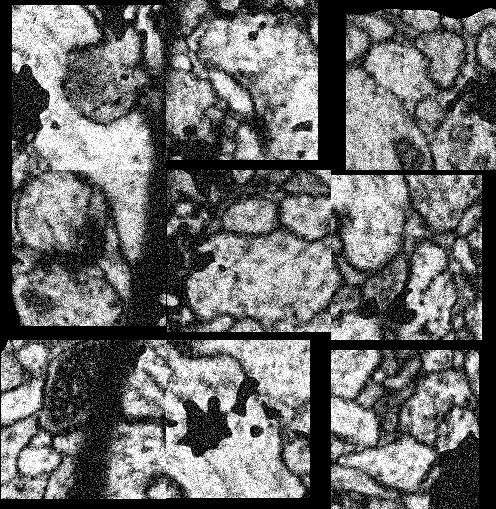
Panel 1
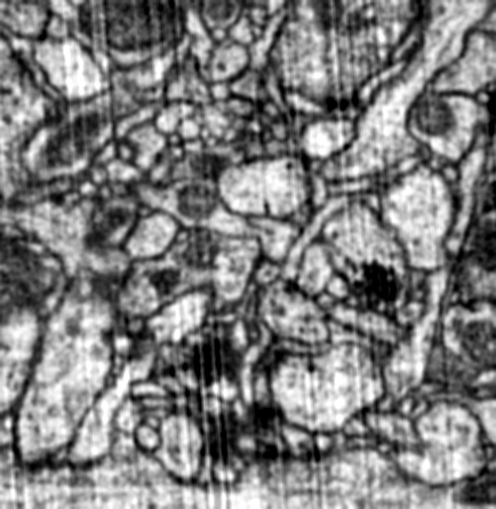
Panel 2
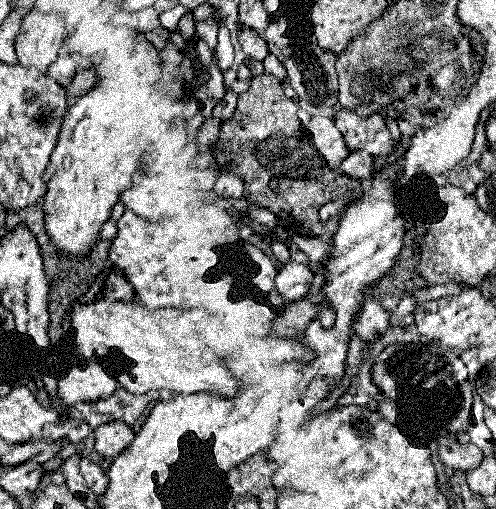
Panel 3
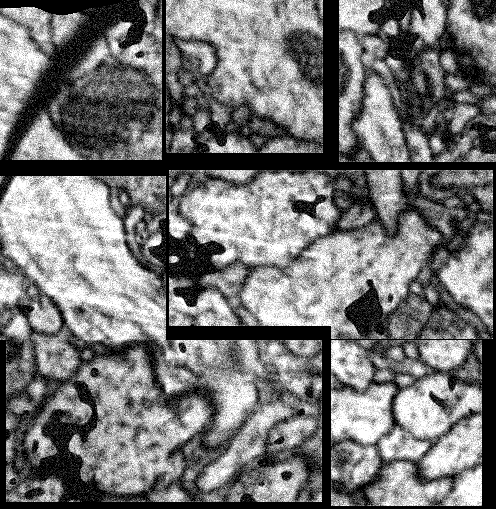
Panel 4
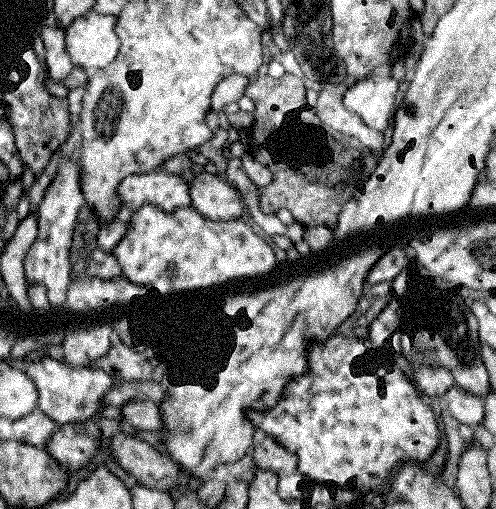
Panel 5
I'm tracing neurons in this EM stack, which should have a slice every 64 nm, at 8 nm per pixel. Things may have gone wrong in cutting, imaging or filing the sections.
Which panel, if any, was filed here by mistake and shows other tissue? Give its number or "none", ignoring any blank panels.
2

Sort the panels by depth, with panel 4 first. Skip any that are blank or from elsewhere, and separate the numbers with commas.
4, 5, 1, 3

